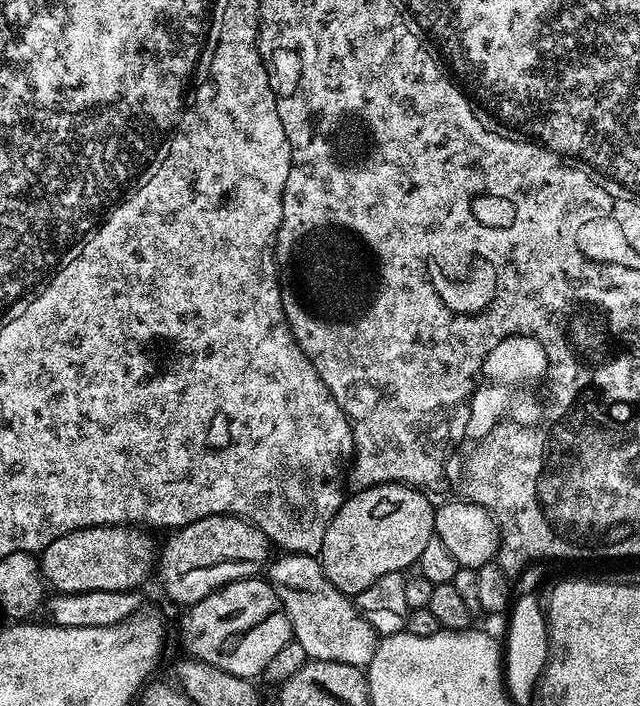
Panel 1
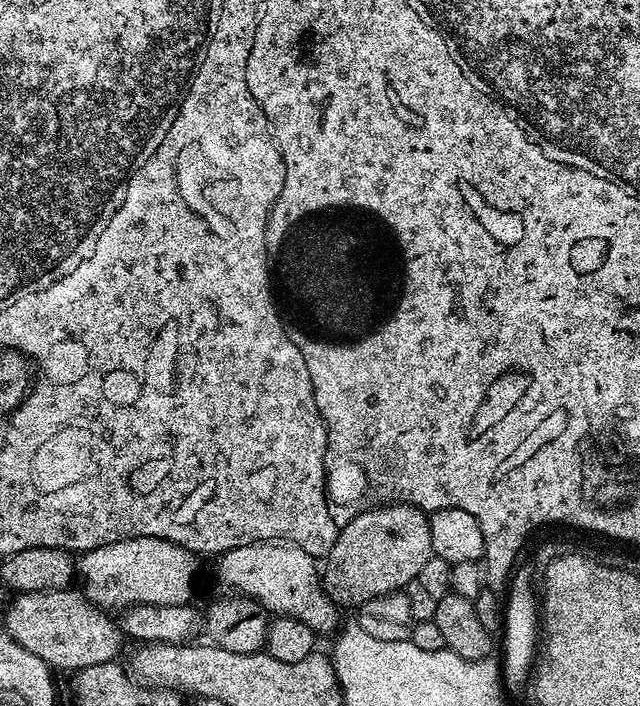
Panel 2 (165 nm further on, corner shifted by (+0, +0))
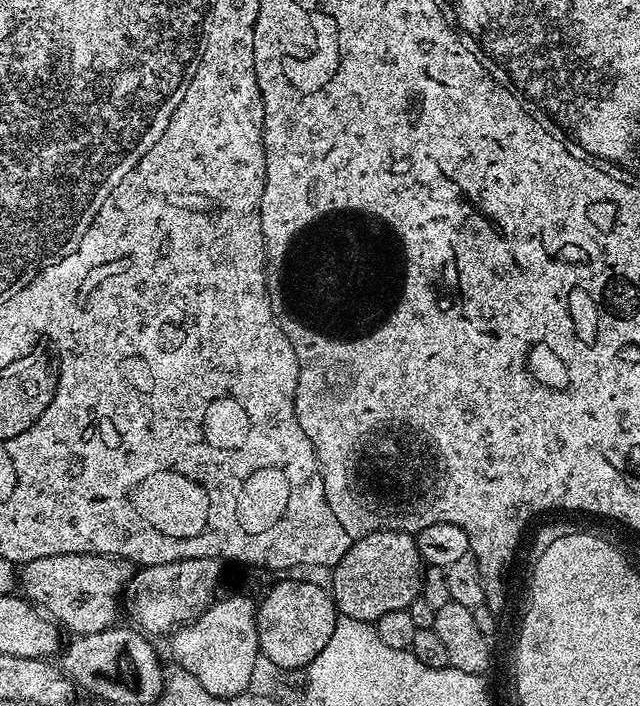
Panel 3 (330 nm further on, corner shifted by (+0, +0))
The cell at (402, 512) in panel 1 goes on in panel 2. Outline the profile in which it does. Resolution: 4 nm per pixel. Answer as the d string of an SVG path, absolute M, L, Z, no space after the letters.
M386 504L383 508L370 508L358 514L348 525L339 529L334 546L330 546L322 564L322 587L330 599L337 606L344 607L345 604L356 610L374 598L407 589L408 583L419 577L422 565L434 554L428 517L429 513L412 504Z

